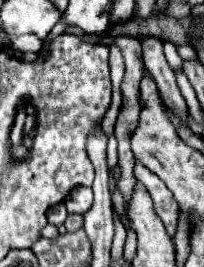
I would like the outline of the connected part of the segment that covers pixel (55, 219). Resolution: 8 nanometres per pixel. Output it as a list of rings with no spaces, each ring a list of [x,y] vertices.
[[[59,203],[59,205],[51,207],[49,213],[47,213],[47,217],[49,217],[49,223],[53,223],[53,225],[65,223],[65,219],[67,219],[67,209],[65,209],[65,205]]]

